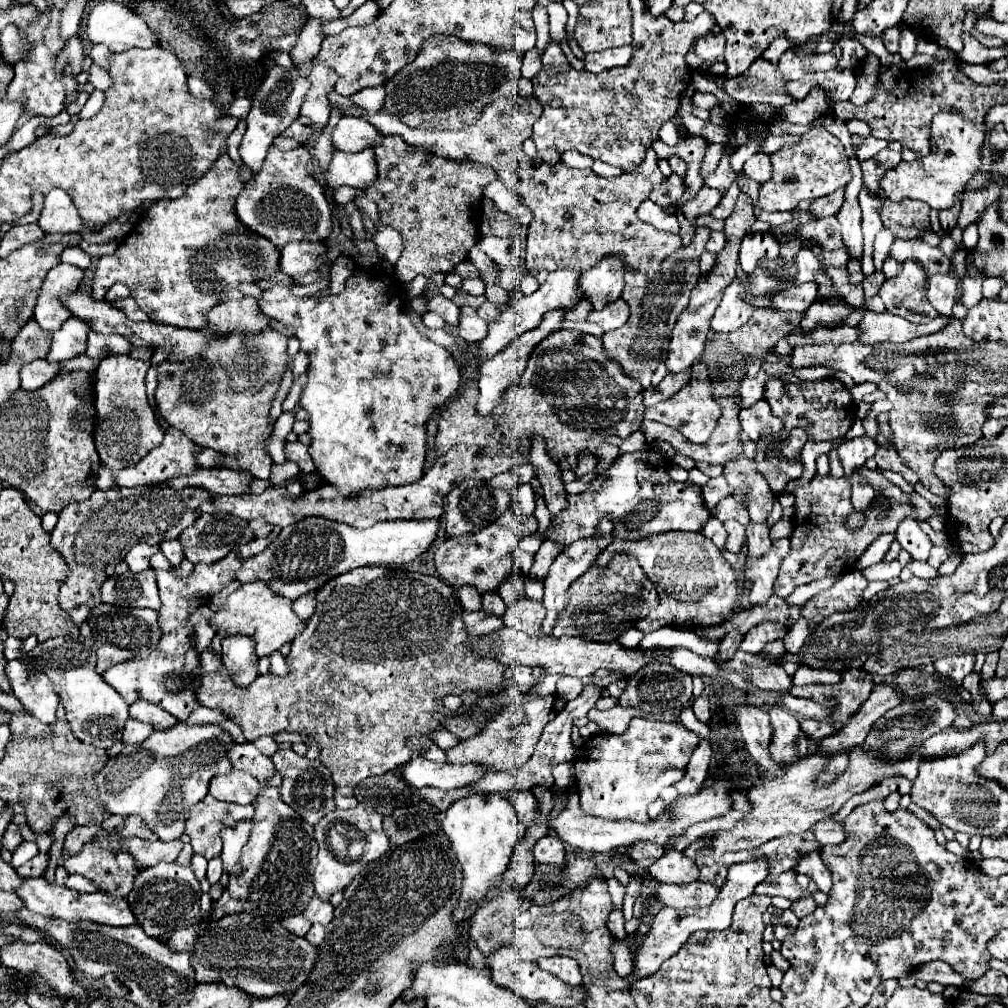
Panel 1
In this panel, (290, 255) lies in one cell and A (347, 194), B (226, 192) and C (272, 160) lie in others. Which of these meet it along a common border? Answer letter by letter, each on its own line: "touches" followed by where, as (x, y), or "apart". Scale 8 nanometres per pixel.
A: apart
B: touches (278, 259)
C: touches (300, 240)

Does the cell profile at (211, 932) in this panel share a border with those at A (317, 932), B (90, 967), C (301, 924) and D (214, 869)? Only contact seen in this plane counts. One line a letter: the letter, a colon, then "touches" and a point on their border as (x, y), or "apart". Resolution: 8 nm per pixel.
A: touches (310, 943)
B: touches (189, 958)
C: touches (290, 931)
D: apart

